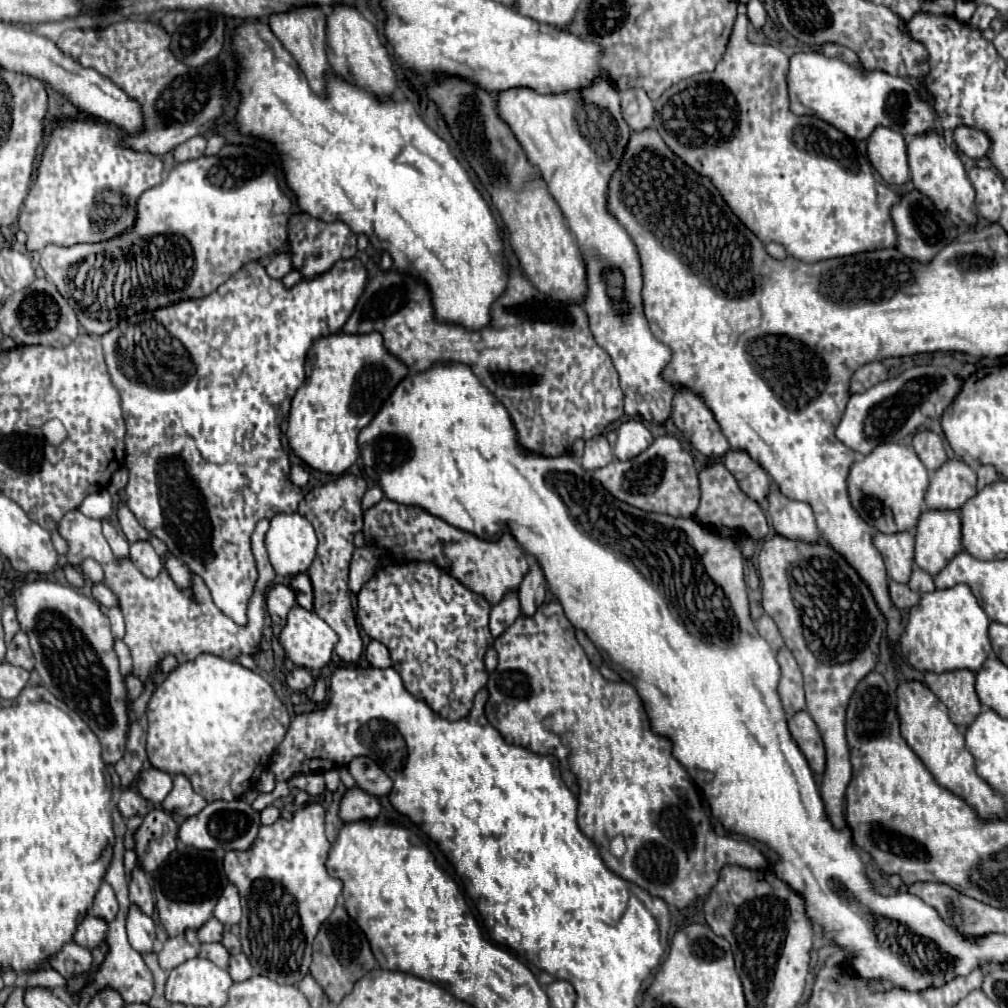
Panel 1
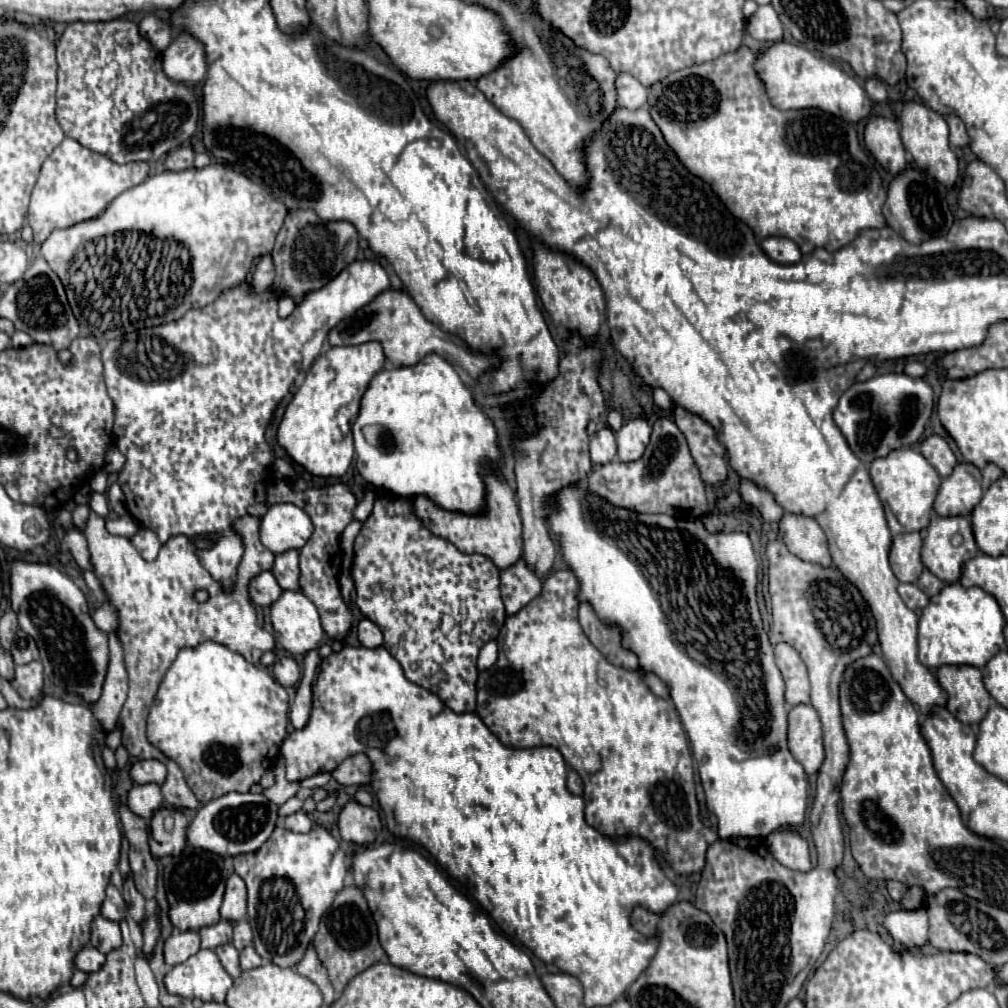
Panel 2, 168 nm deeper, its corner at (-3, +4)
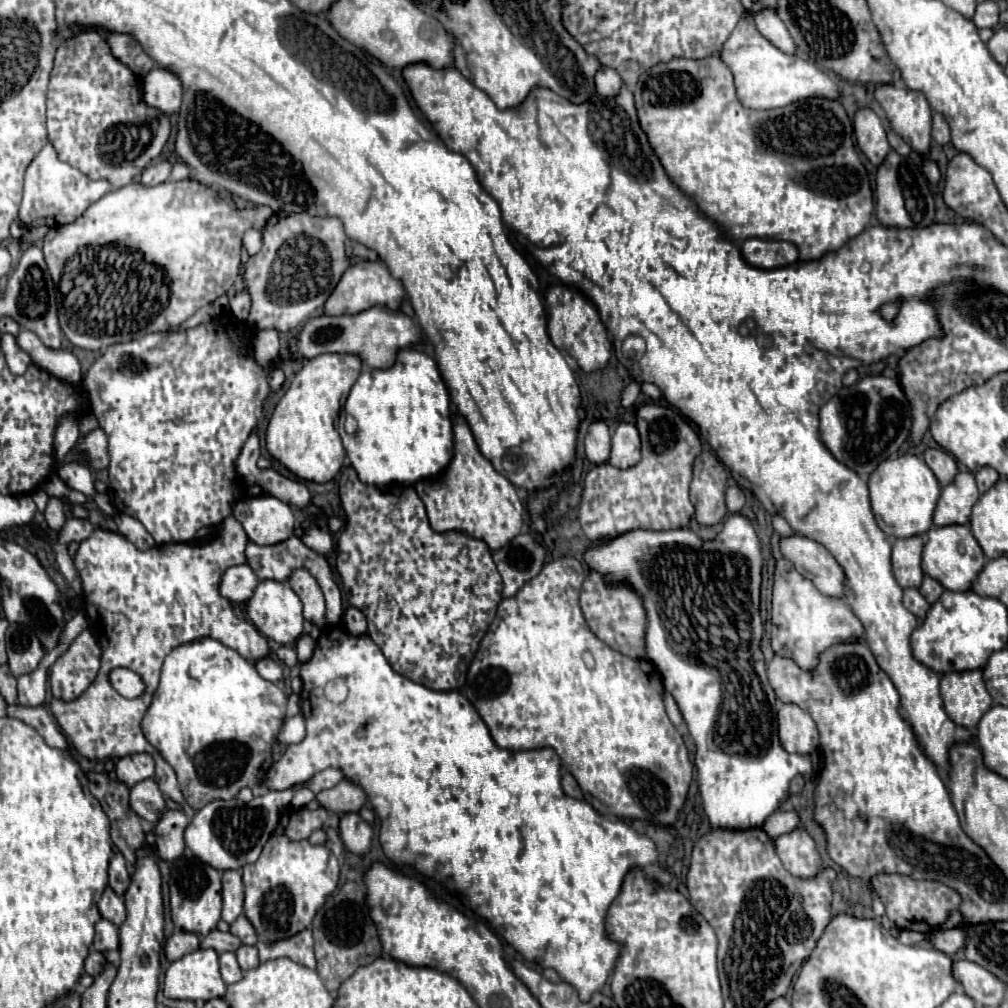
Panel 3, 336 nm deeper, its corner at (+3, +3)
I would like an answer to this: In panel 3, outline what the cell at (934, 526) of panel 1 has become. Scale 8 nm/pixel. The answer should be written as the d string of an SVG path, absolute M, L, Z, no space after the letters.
M950 524L950 526L932 526L928 530L928 540L922 552L922 570L930 578L938 580L948 590L968 590L970 582L978 576L986 556L978 546L976 538L968 524Z

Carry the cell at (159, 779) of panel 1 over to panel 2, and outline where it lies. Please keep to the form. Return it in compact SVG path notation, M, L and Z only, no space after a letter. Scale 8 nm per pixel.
M148 759L148 761L134 761L130 767L130 779L138 785L144 783L158 783L162 785L166 777L166 767L156 761L156 759Z

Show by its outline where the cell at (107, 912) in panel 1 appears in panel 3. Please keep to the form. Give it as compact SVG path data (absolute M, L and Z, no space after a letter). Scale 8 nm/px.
M110 886L102 892L102 898L98 902L98 910L102 914L102 918L114 922L116 926L120 926L126 920L126 906L124 906L124 898L120 898Z

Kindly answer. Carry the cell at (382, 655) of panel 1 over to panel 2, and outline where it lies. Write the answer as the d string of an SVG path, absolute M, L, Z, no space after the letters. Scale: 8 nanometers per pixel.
M362 619L358 623L358 639L364 647L378 647L382 645L382 633L380 633L380 627L376 623L372 623L370 619Z

